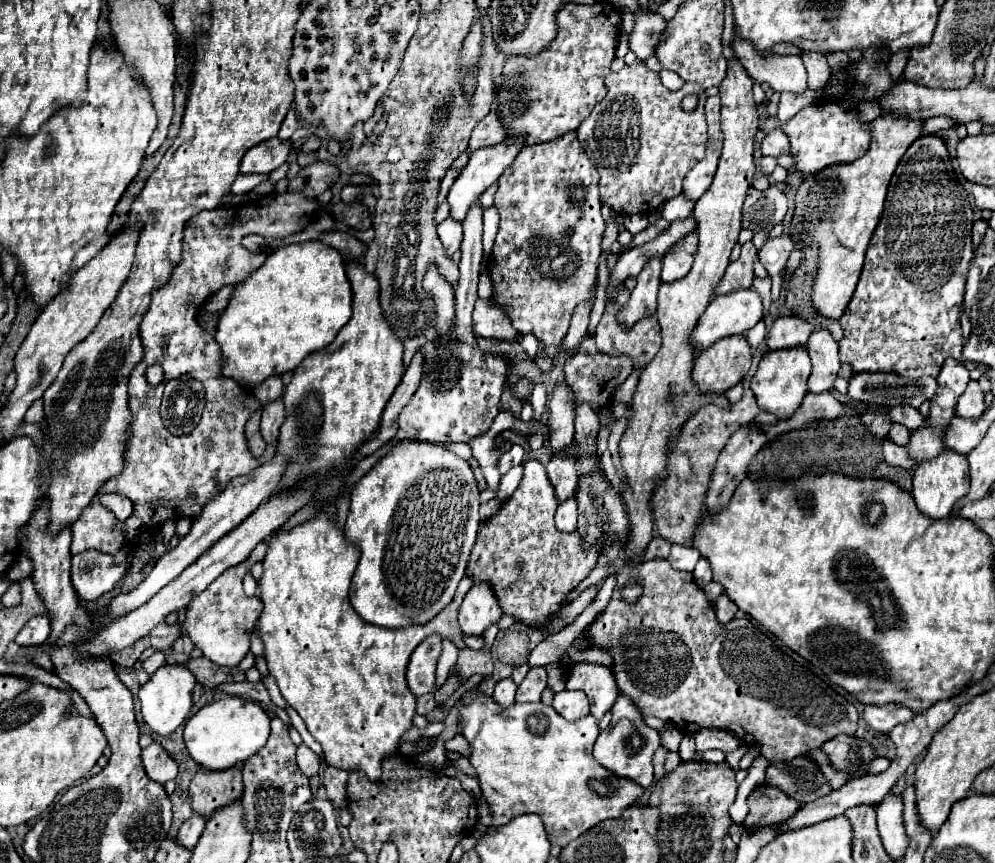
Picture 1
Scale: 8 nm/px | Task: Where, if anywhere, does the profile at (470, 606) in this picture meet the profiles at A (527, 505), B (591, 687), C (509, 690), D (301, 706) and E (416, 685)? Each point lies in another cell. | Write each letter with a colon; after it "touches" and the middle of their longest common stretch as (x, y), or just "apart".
A: touches (493, 591)
B: apart
C: apart
D: touches (459, 608)
E: apart

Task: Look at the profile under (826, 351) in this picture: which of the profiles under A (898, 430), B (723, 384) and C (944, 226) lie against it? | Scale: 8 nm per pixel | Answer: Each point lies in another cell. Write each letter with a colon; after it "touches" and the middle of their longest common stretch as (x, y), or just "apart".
A: apart
B: apart
C: touches (838, 352)

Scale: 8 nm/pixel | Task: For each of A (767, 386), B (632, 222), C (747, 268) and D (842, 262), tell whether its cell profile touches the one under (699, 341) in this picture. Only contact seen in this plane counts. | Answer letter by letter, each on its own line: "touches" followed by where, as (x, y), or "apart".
A: apart
B: apart
C: touches (732, 291)
D: apart

